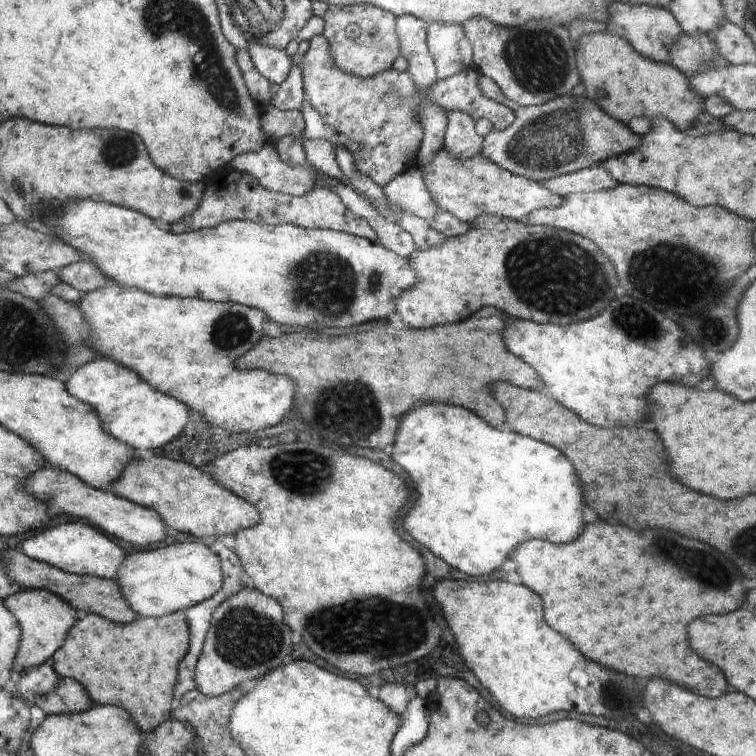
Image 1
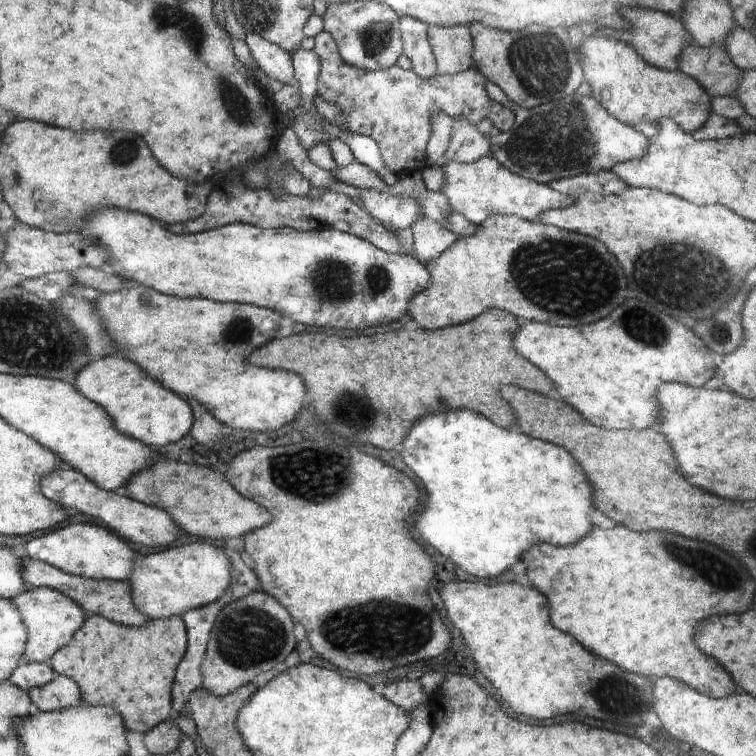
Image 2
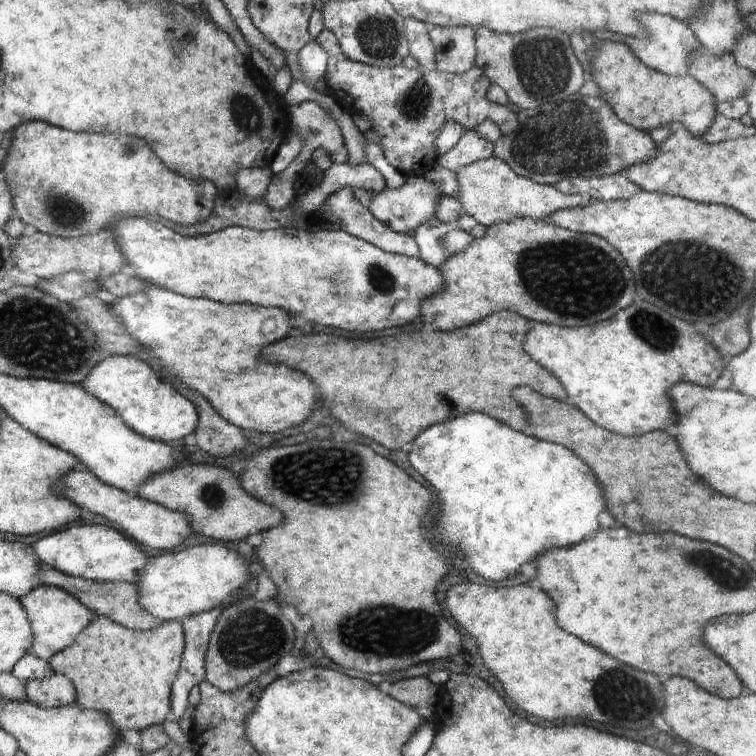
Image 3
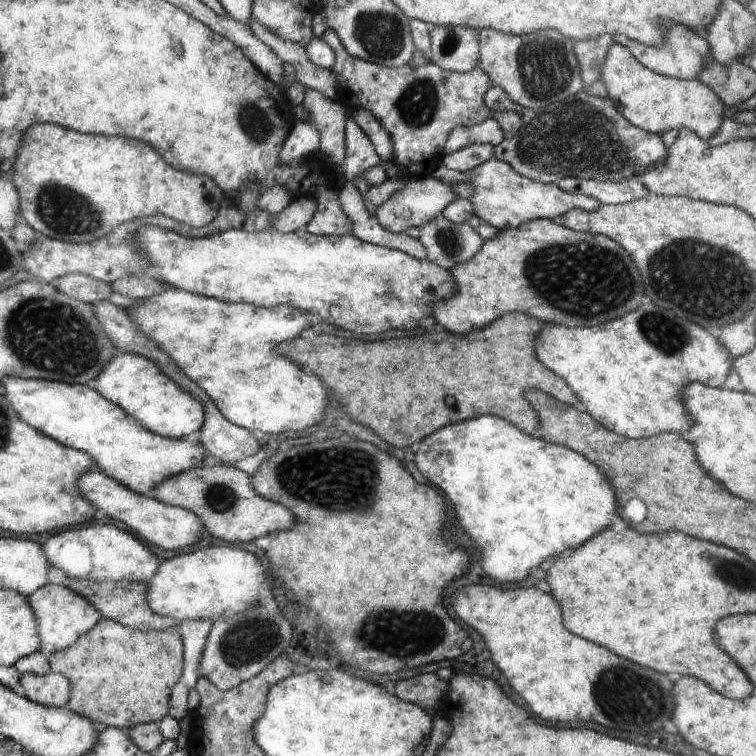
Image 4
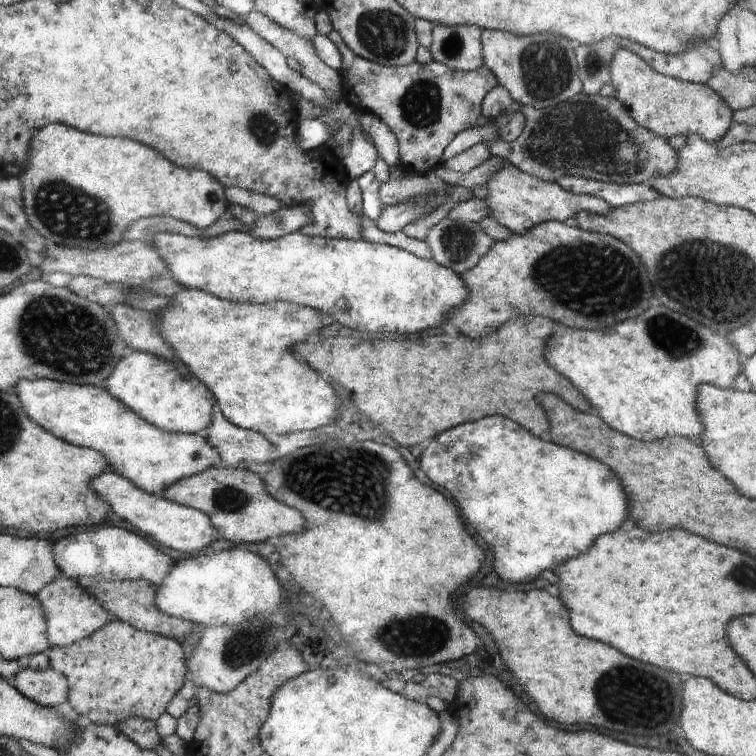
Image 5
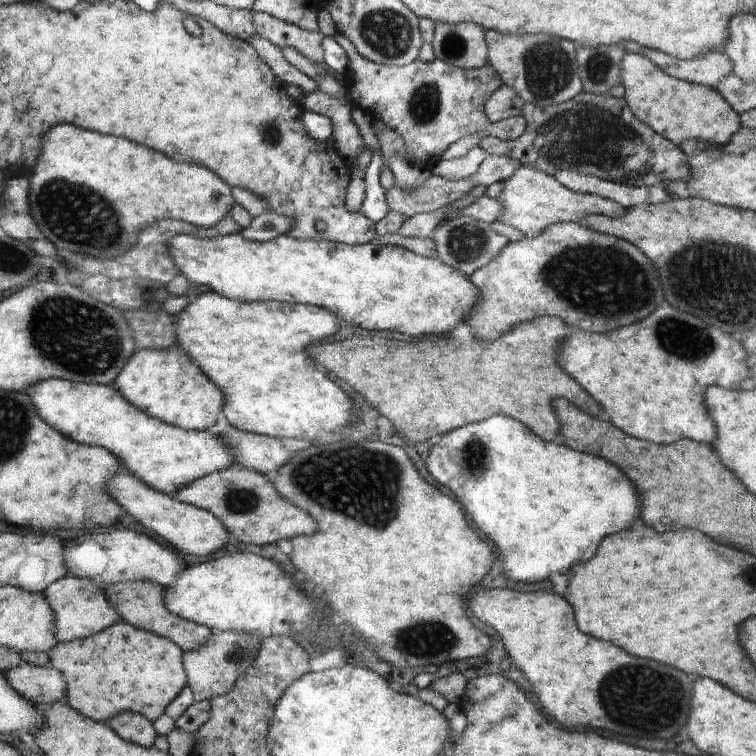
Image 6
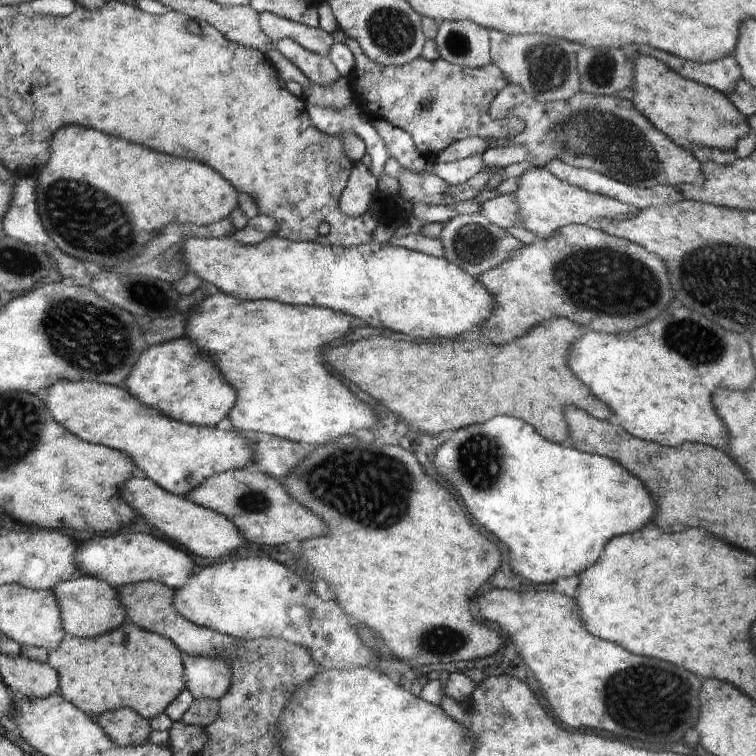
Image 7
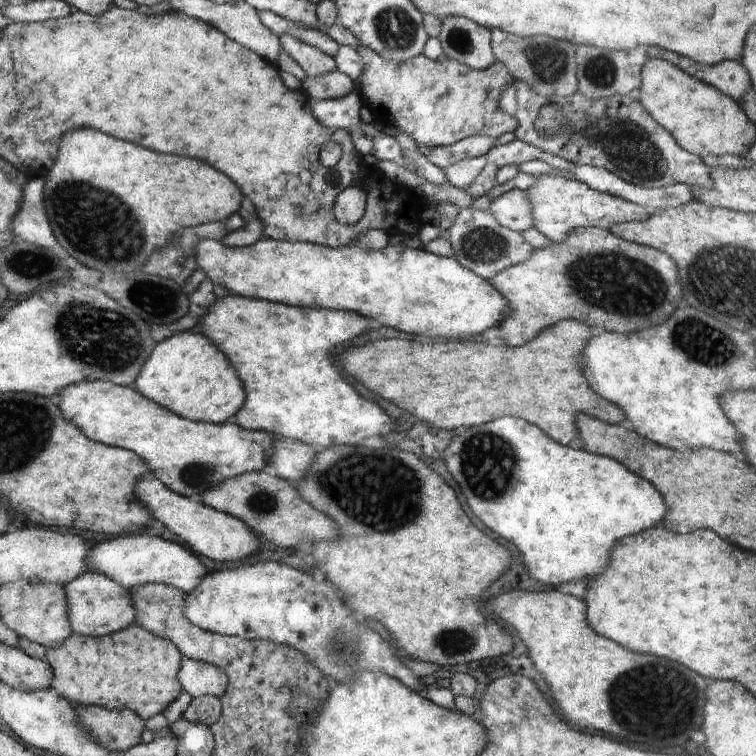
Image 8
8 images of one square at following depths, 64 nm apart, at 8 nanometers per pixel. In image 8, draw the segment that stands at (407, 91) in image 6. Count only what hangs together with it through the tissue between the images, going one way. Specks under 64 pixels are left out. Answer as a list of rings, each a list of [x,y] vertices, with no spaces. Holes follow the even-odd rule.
[[[358,46],[358,48],[355,49],[359,54],[360,62],[364,64],[359,87],[361,97],[364,97],[364,99],[367,100],[367,105],[371,110],[380,109],[385,118],[388,118],[389,125],[395,126],[396,128],[401,129],[401,131],[408,133],[412,138],[414,138],[417,144],[424,144],[424,146],[446,146],[451,145],[456,141],[462,141],[463,138],[471,137],[472,135],[489,136],[490,138],[496,139],[506,133],[514,135],[516,129],[519,128],[519,121],[517,118],[513,118],[513,116],[508,114],[508,112],[500,110],[500,97],[503,96],[504,91],[514,81],[512,74],[504,68],[504,64],[502,64],[502,62],[496,61],[494,65],[489,66],[486,70],[472,69],[464,64],[460,64],[460,62],[456,62],[456,60],[450,60],[450,58],[446,58],[445,56],[432,60],[427,58],[424,54],[412,56],[410,60],[404,60],[404,62],[386,62],[382,56],[378,56],[378,54],[376,54],[374,50],[370,50],[370,48]]]

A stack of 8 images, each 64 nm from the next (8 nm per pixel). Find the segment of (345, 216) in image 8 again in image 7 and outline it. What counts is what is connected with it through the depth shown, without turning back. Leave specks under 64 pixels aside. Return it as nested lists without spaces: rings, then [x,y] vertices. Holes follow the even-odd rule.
[[[357,161],[351,170],[347,188],[340,198],[340,210],[350,218],[360,218],[370,209],[377,190],[377,179],[362,161]]]

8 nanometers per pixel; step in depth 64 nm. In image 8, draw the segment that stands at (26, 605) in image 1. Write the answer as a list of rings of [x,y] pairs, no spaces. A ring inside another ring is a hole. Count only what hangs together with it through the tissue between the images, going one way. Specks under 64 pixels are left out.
[[[88,570],[70,584],[63,584],[68,594],[68,618],[72,631],[90,637],[114,634],[135,624],[135,607],[132,606],[130,589],[114,582],[106,574]]]

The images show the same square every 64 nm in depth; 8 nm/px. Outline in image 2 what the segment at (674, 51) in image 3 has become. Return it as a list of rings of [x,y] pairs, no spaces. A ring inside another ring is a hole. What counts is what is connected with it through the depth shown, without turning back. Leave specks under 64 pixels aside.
[[[629,8],[623,11],[623,16],[626,16],[626,20],[630,22],[630,30],[618,32],[618,34],[624,38],[625,43],[635,47],[645,63],[666,72],[679,70],[682,50],[686,48],[686,44],[692,42],[690,34],[679,16],[649,8]]]

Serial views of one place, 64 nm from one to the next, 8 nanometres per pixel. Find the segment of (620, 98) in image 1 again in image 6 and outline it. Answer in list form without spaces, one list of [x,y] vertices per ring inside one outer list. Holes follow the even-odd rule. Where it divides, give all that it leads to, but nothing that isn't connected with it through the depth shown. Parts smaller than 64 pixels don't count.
[[[628,52],[624,54],[624,60],[620,62],[620,80],[624,86],[623,98],[631,107],[632,114],[678,146],[688,140],[705,141],[717,147],[724,146],[730,142],[732,134],[736,134],[743,126],[739,114],[717,89],[664,74],[664,70],[644,55]]]

